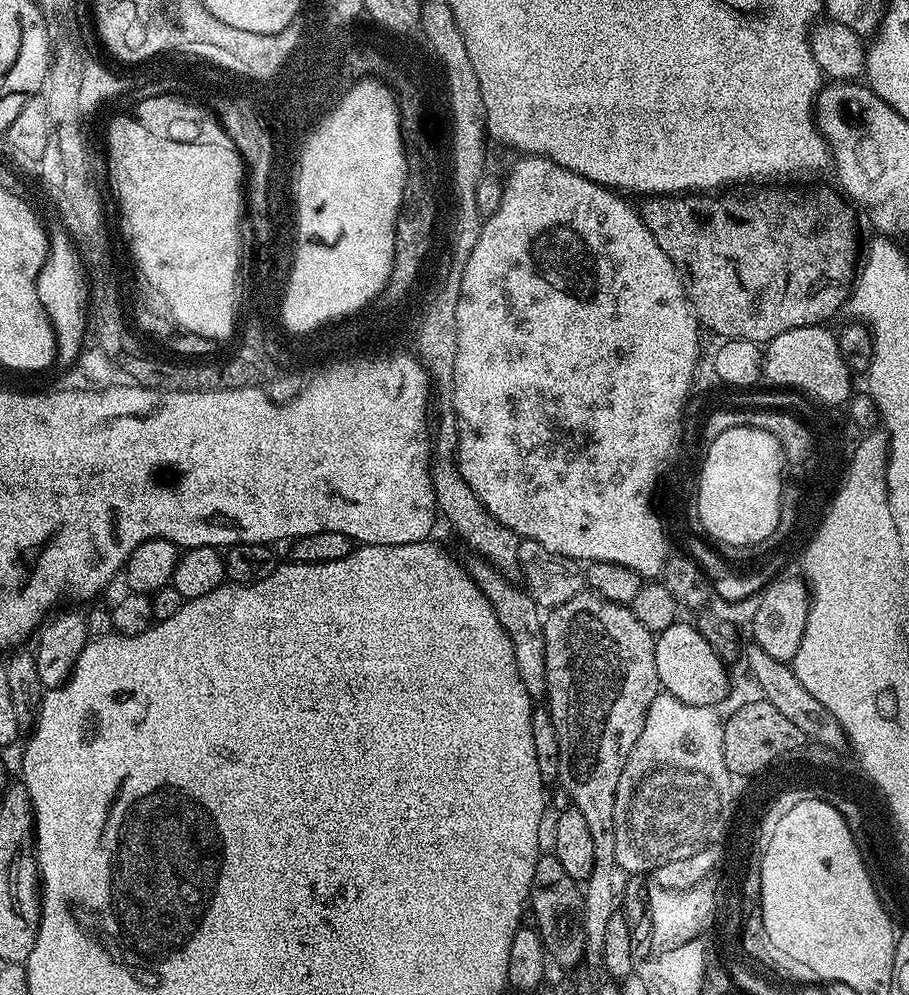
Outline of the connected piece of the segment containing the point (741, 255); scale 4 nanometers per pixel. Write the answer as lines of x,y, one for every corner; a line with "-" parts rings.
756,192
753,196
724,196
728,194
681,194
679,196
654,196
643,201
638,211
644,224
654,234
654,242
662,246
662,250
674,262
677,274
684,284
684,293
688,295
688,303
705,329
717,332
724,340
749,340
758,346
767,345
769,340
778,338
778,334
786,334
786,330
794,330
802,326
829,323
828,319
836,311
847,305
852,294
852,286
858,271
858,252
856,256
856,220
852,217
853,209
839,195
828,192
817,198
813,204
799,204
792,196
784,192

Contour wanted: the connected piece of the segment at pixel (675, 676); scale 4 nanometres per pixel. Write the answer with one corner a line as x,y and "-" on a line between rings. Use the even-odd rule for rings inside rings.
684,622
670,626
665,632
655,637
657,672
660,687
667,695
678,698
678,702
686,702
690,706
719,705
719,700
728,692
728,672
720,655
712,648
707,635
698,629
691,628

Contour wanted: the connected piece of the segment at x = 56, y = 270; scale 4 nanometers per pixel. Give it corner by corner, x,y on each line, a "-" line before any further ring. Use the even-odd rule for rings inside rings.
56,226
54,230
51,229
48,238
48,256
36,279
36,289
42,306
48,309
48,317
56,335
55,363
61,364
61,369
64,370
72,367
75,359
79,356
85,334
90,288
86,286
82,268
84,269
83,259
68,232
60,226
-
52,304
57,304
60,308
54,308

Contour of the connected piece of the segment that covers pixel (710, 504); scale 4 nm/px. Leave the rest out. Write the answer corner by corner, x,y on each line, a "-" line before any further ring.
738,426
719,434
704,455
697,496
698,524
721,545
751,542
762,534
762,524
777,514
774,486
778,468
786,461
778,438
766,430

